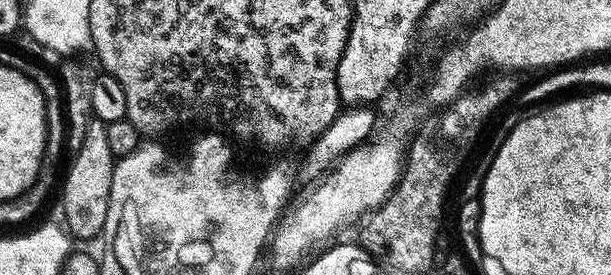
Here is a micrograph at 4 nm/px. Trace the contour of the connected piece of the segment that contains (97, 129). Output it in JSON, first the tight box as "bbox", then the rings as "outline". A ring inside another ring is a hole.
{"bbox":[63,119,117,242],"outline":[[[92,119],[86,127],[82,145],[72,154],[68,174],[64,177],[63,224],[77,242],[99,238],[104,232],[106,211],[110,211],[110,183],[114,179],[117,158],[112,156],[110,142],[106,140],[106,124]],[[80,240],[80,241],[79,241]]]}

